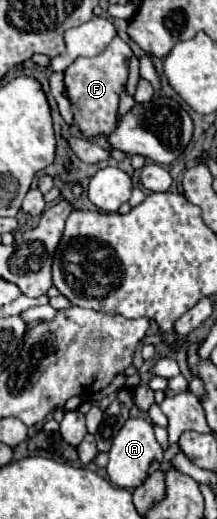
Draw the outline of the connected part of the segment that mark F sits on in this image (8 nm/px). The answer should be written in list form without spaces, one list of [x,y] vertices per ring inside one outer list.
[[[118,36],[106,46],[106,50],[94,58],[76,58],[64,72],[64,86],[70,96],[76,124],[86,138],[98,134],[110,134],[118,118],[118,96],[128,78],[128,60],[132,56],[130,46]]]

